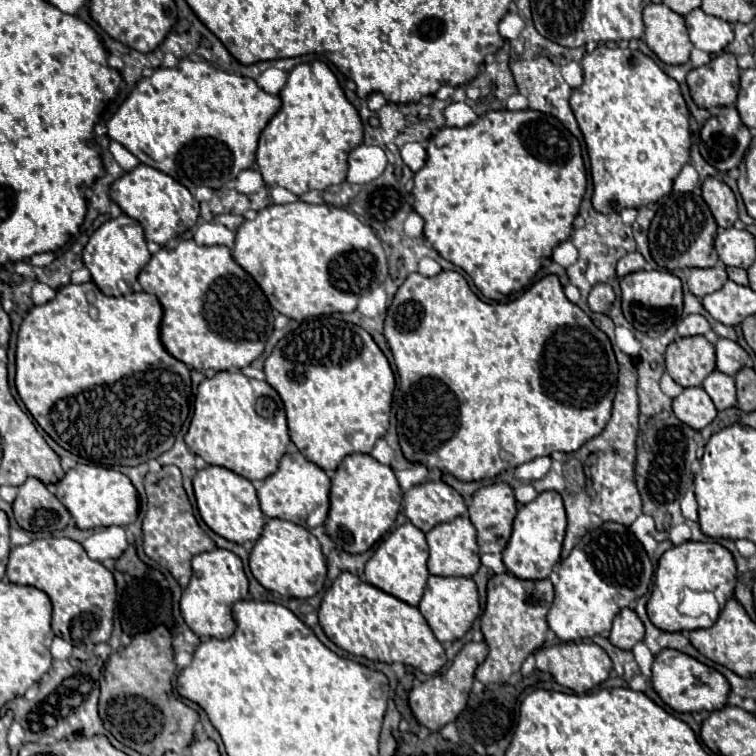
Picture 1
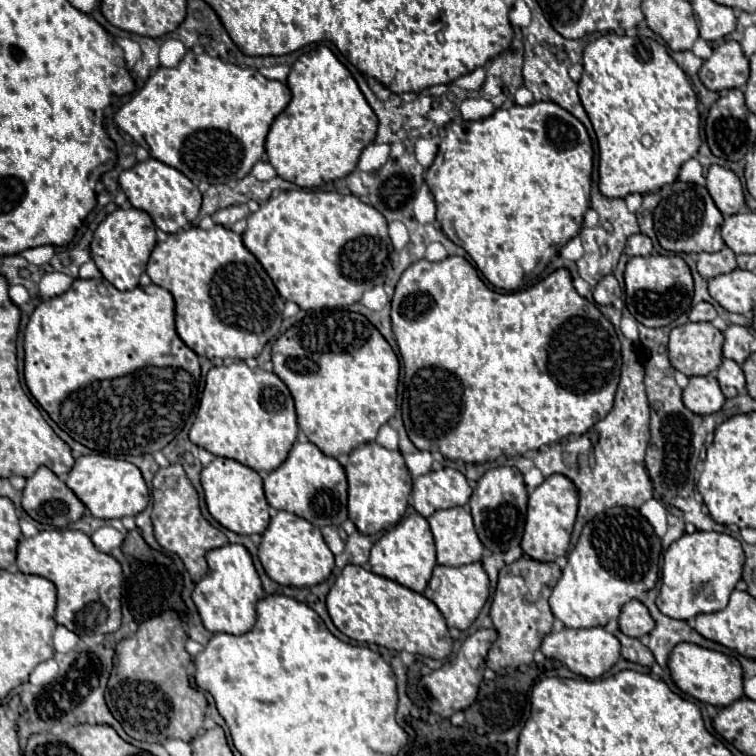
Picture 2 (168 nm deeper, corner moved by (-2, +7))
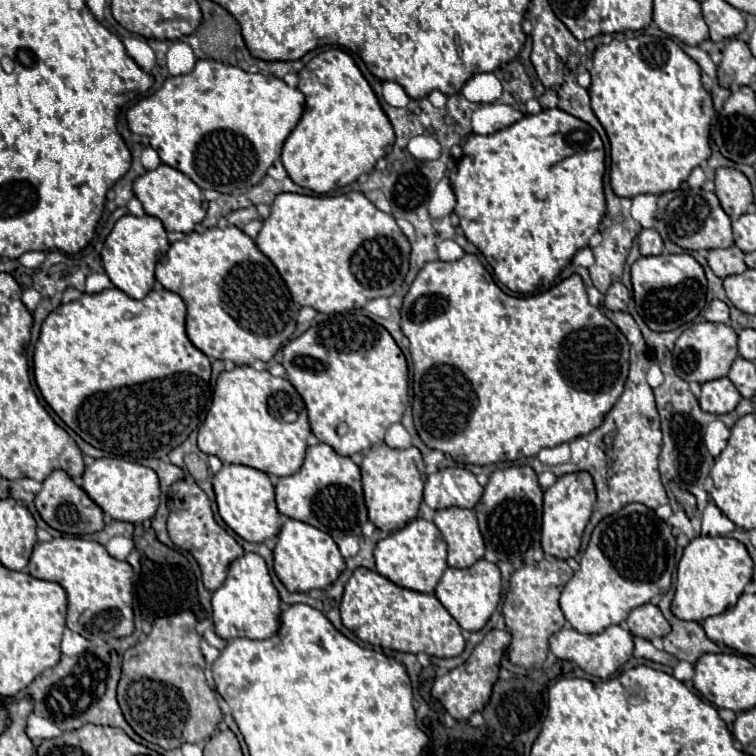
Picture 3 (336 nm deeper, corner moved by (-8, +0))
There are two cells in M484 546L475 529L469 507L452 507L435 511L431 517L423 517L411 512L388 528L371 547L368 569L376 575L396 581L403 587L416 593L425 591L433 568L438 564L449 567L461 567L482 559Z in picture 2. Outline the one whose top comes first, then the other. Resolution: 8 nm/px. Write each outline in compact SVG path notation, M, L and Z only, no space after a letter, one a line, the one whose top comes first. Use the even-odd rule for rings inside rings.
M469 507L435 511L427 518L436 545L436 562L461 567L482 559L484 546L475 529Z
M416 512L405 515L395 526L388 528L383 536L374 542L368 560L368 569L372 573L387 577L387 579L396 581L403 587L421 594L425 591L433 568L437 565L436 545L430 525L426 517Z

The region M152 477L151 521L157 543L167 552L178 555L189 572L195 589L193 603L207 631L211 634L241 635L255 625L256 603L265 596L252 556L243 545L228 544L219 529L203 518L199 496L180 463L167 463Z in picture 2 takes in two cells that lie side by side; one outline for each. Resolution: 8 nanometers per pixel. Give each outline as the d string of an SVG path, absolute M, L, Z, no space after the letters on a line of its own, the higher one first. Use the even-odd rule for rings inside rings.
M167 463L152 477L151 521L157 543L167 552L178 555L192 581L201 581L207 573L205 554L211 549L228 545L228 539L219 529L203 518L199 508L199 496L180 463Z
M228 544L211 549L205 554L207 573L201 581L195 583L191 597L199 611L202 625L211 634L221 632L241 635L255 625L256 603L265 594L252 556L247 550L240 544Z

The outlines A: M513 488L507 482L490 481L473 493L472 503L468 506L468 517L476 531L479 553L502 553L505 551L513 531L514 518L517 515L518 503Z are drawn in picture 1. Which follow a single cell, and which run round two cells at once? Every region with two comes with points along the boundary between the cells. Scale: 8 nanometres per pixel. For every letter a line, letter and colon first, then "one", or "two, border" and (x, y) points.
A: one

